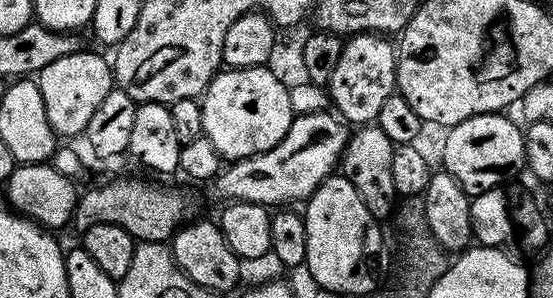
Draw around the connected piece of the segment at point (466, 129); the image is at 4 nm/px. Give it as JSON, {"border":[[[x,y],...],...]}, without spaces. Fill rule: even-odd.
{"border":[[[482,113],[473,115],[461,123],[446,130],[447,138],[443,141],[442,168],[468,195],[484,193],[493,187],[504,184],[508,179],[515,179],[519,172],[524,172],[526,162],[526,139],[520,130],[503,113]]]}

